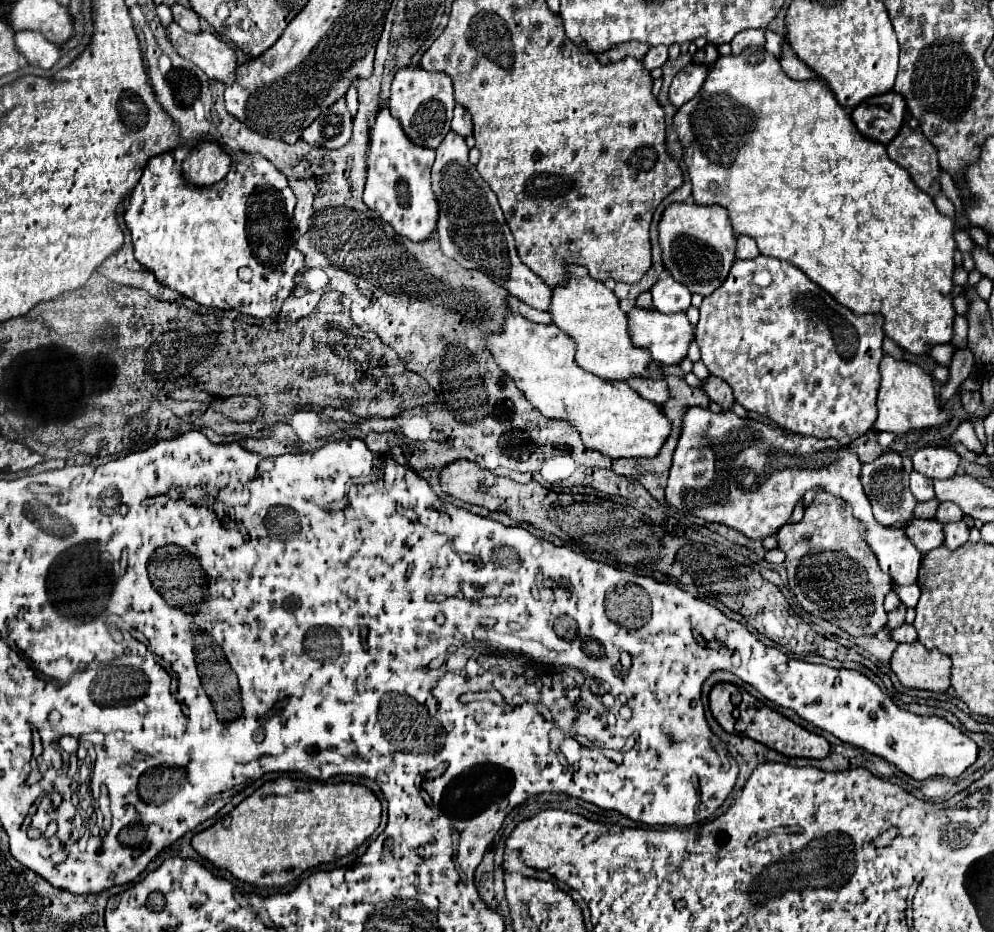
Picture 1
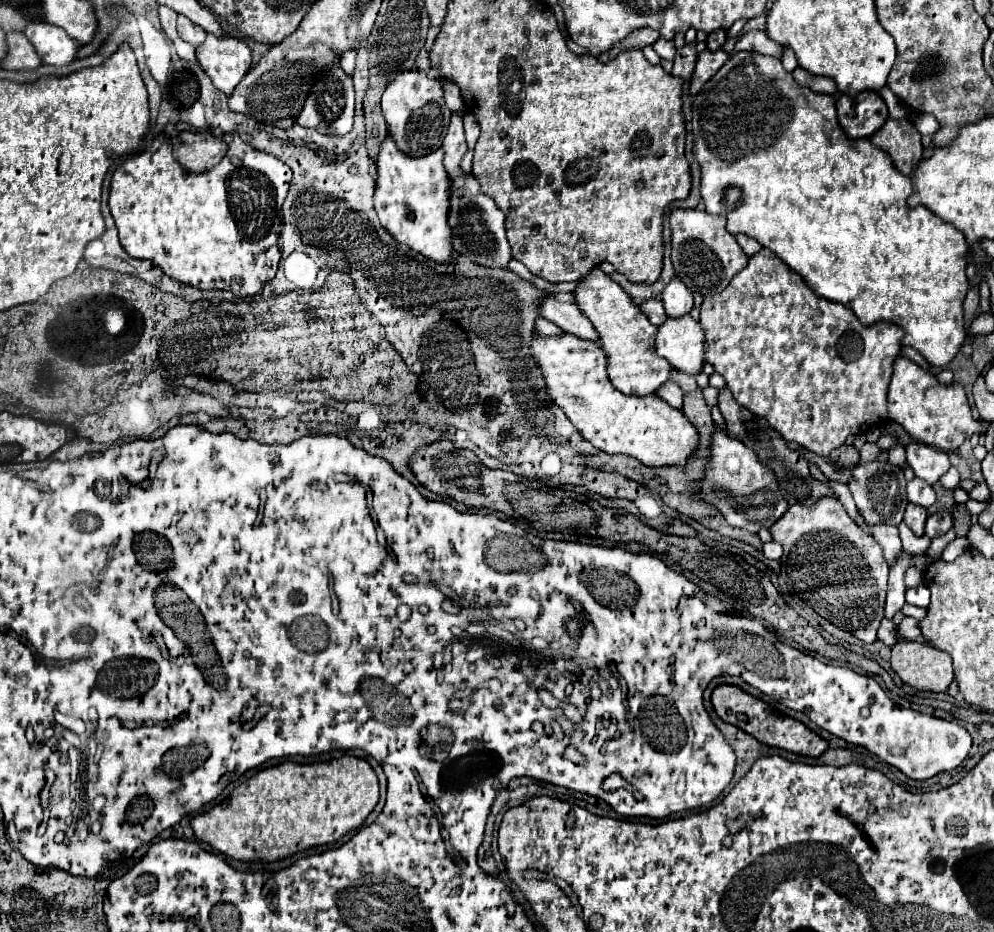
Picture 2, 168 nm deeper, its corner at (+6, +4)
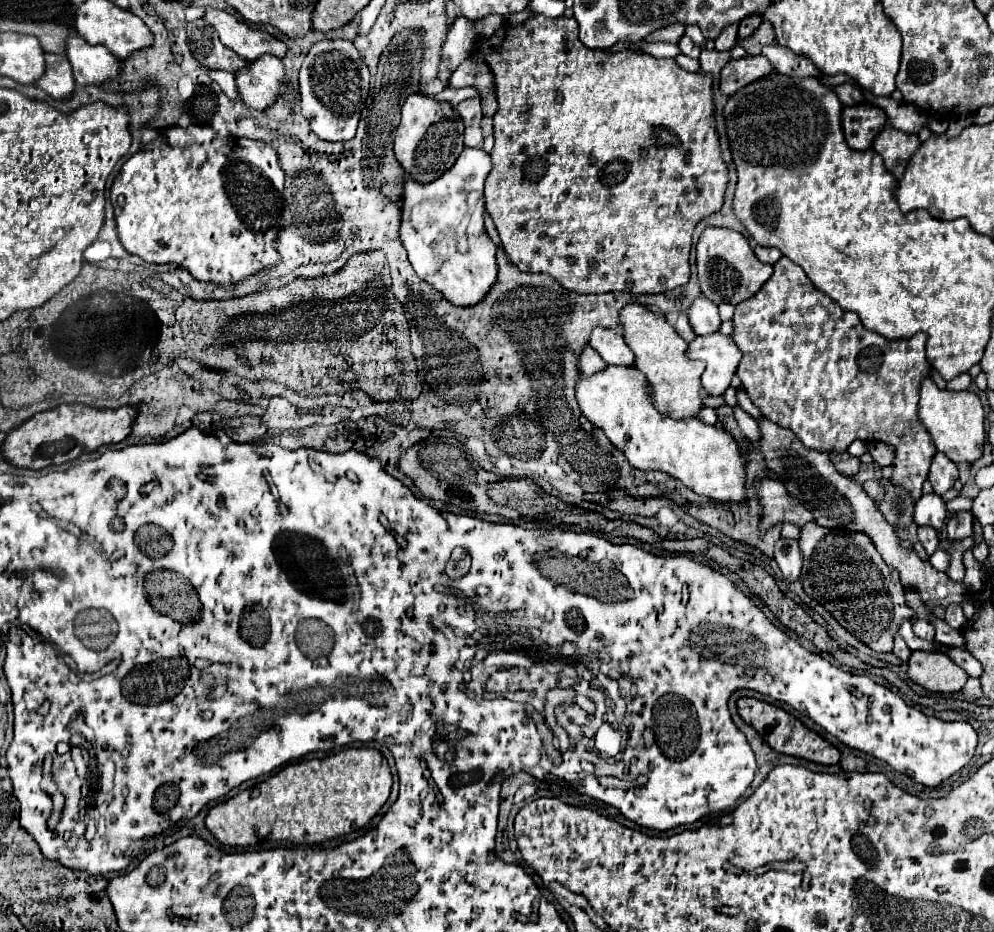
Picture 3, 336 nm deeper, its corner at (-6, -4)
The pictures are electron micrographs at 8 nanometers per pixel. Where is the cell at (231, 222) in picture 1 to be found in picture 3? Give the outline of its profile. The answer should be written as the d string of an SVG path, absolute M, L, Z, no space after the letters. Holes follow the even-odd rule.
M189 125L189 127L167 127L159 131L159 139L145 145L143 151L135 153L129 161L125 161L125 165L121 167L121 173L117 175L113 189L111 189L111 203L115 207L115 221L117 221L117 233L119 239L123 243L123 247L141 257L143 261L149 263L173 263L179 267L185 267L189 271L189 275L197 281L203 283L213 283L217 287L227 287L227 285L237 285L243 279L255 275L257 271L269 267L269 265L277 265L281 263L281 255L275 249L275 241L283 229L281 225L281 217L285 211L285 201L283 201L283 185L285 185L285 171L283 167L279 167L279 157L275 153L275 149L271 149L269 145L261 143L261 141L253 141L253 139L245 139L245 137L221 137L219 133L215 133L211 127L199 127L199 125Z

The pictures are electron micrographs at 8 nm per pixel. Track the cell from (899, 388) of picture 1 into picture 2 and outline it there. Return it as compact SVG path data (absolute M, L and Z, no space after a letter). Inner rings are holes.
M899 357L889 385L889 419L897 421L913 439L937 447L941 451L955 451L959 445L977 433L977 421L971 415L967 393L961 385L943 385L931 373L923 371L913 361Z

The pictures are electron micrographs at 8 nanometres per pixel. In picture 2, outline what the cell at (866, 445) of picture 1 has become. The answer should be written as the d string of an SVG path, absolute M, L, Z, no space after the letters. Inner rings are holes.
M841 445L835 451L831 451L827 459L841 467L855 467L859 463L859 451L853 445Z

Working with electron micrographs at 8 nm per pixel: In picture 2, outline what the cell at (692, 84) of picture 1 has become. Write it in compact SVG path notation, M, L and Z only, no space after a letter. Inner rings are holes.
M723 49L699 53L699 63L695 67L695 75L693 75L693 81L691 81L691 93L699 93L703 83L707 83L727 63L729 57L731 55L725 53Z

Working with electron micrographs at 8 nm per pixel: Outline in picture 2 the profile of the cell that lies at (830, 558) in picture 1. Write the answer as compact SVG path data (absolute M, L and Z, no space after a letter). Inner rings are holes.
M833 497L819 499L811 509L791 505L787 513L775 521L771 535L773 541L783 545L781 577L789 585L789 591L839 629L849 631L863 643L873 643L879 623L885 617L889 571L879 543L867 535Z

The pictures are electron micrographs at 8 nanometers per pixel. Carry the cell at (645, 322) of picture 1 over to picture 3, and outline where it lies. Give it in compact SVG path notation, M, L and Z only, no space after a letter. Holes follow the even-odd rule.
M697 335L687 347L687 359L699 359L705 363L701 385L709 395L723 395L729 387L731 377L739 365L741 351L731 343L729 337Z

